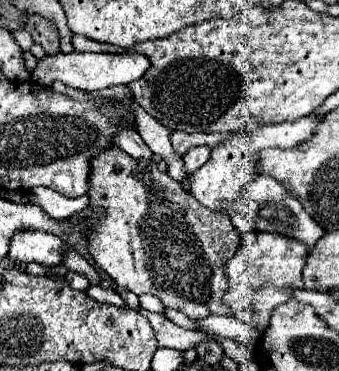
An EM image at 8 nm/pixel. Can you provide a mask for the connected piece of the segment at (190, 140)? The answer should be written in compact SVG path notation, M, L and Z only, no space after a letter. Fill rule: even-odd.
M172 131L170 133L170 141L172 141L172 147L178 151L178 155L184 155L186 149L194 147L194 145L200 145L200 143L212 143L218 145L220 141L226 141L228 135L220 135L220 133L212 133L212 135L204 135L204 133L182 133L182 131Z

